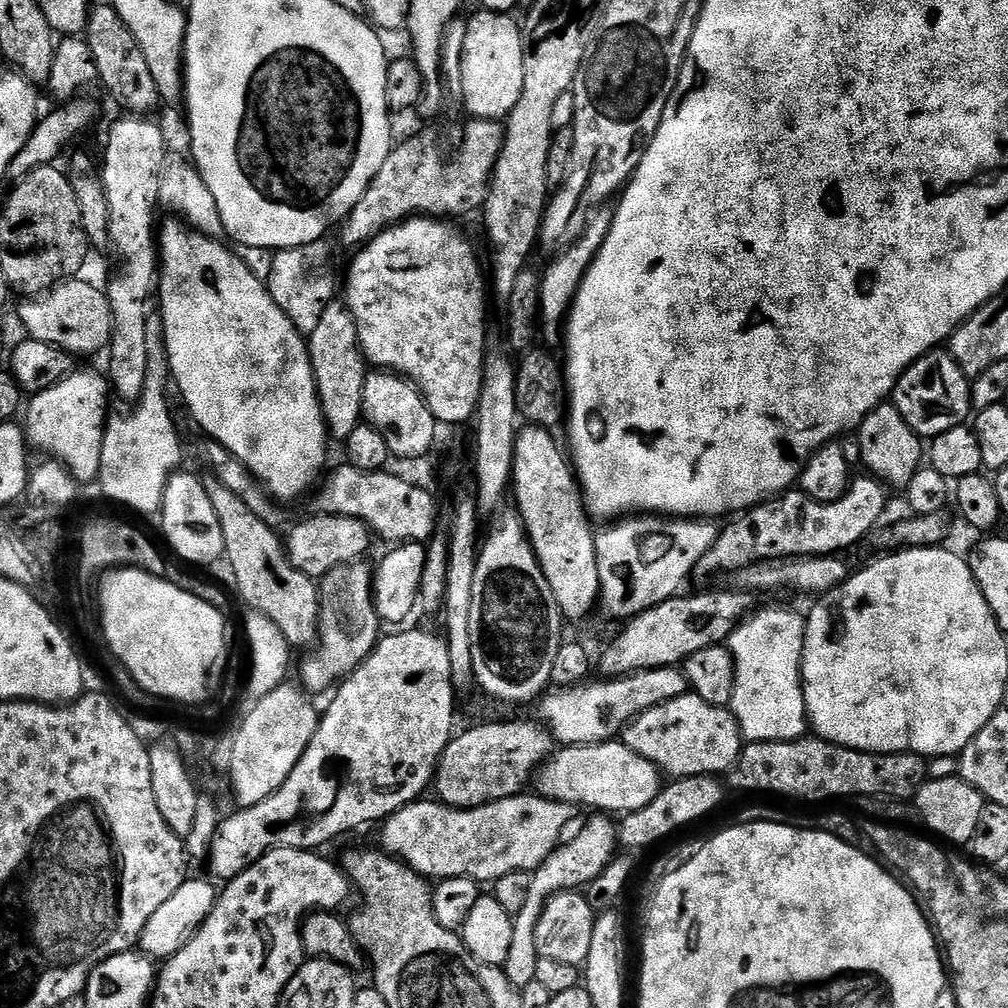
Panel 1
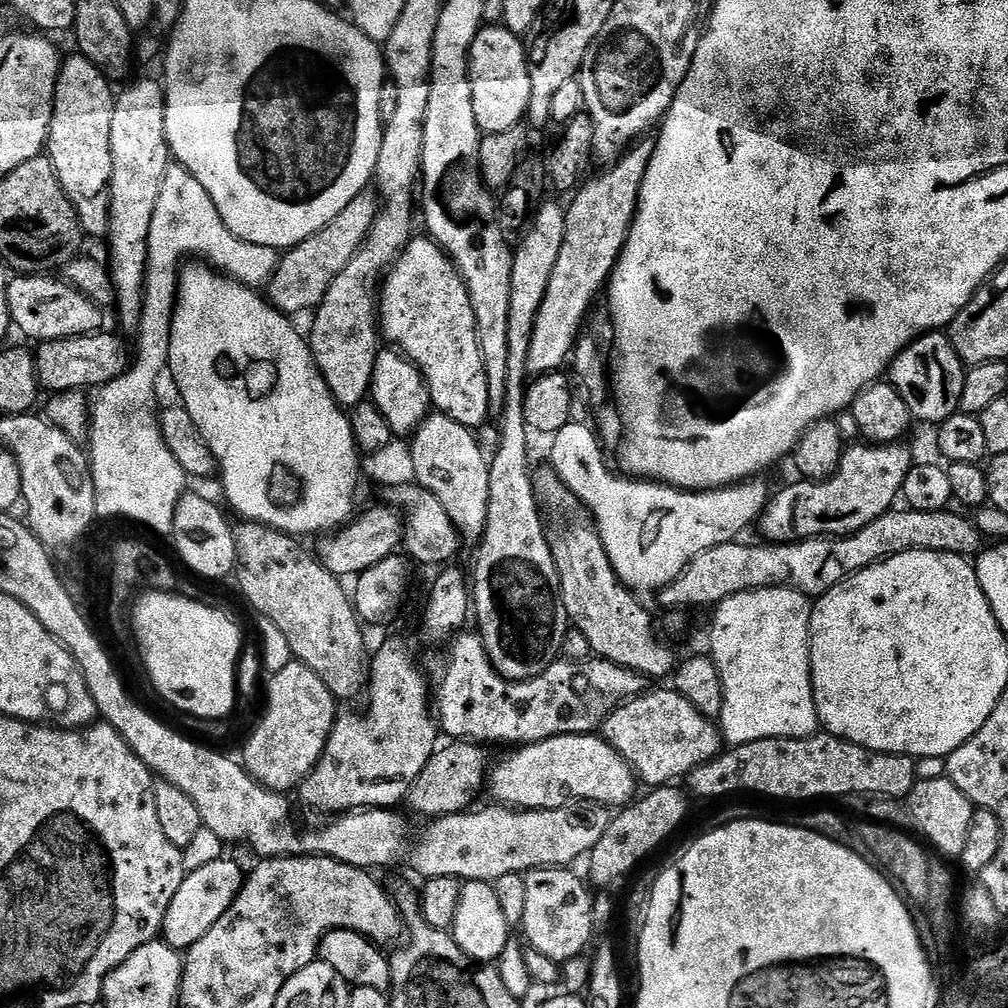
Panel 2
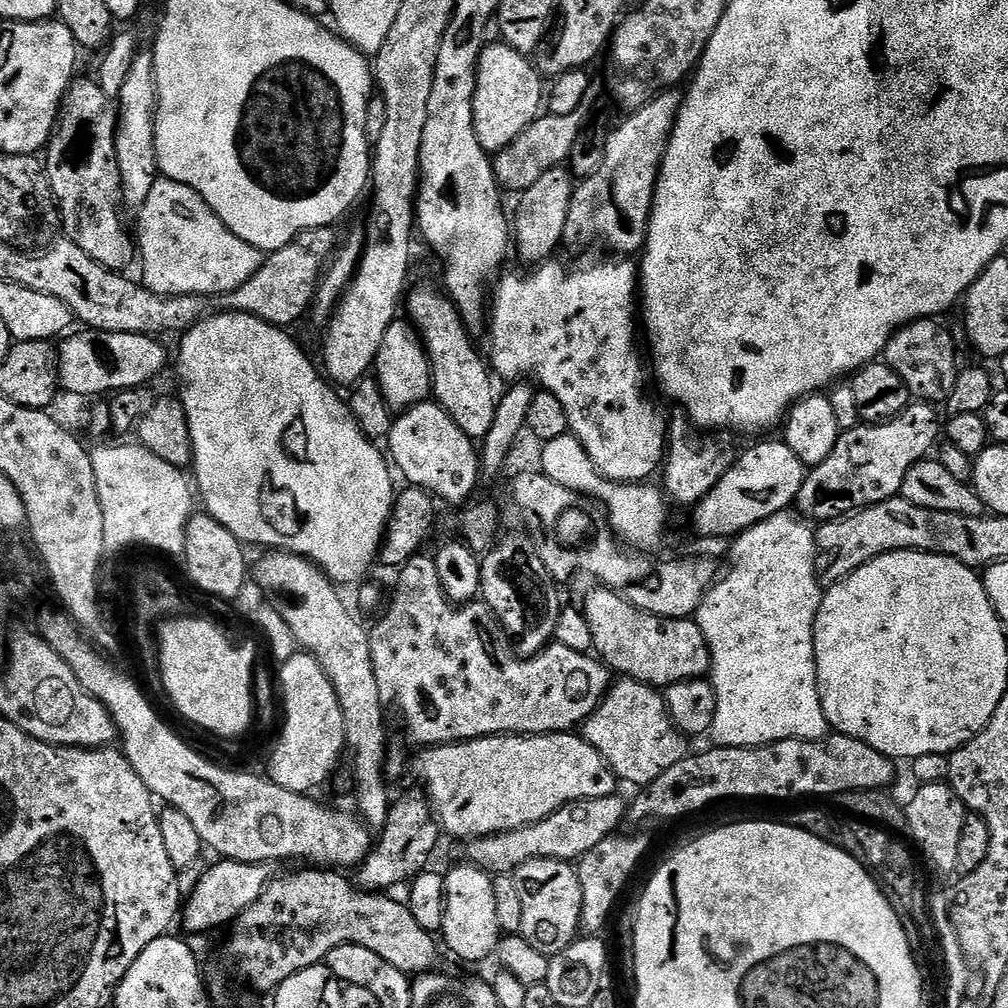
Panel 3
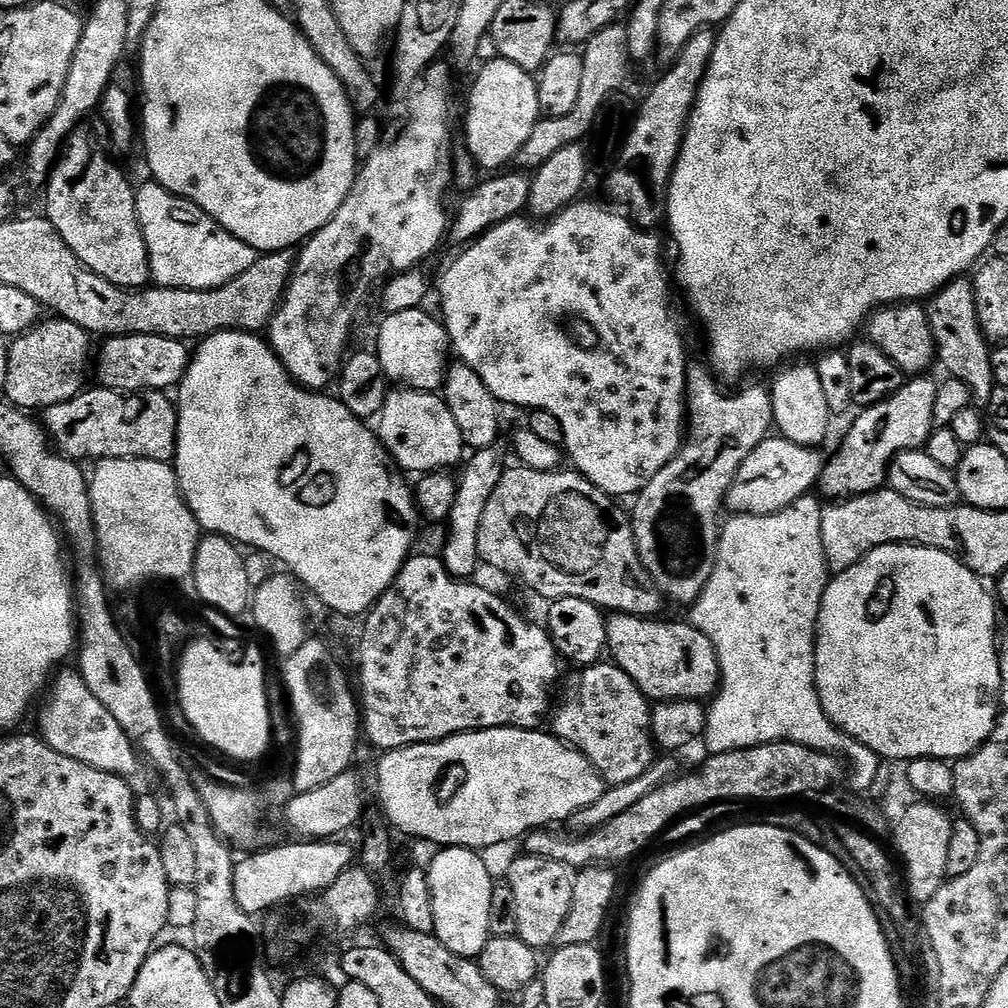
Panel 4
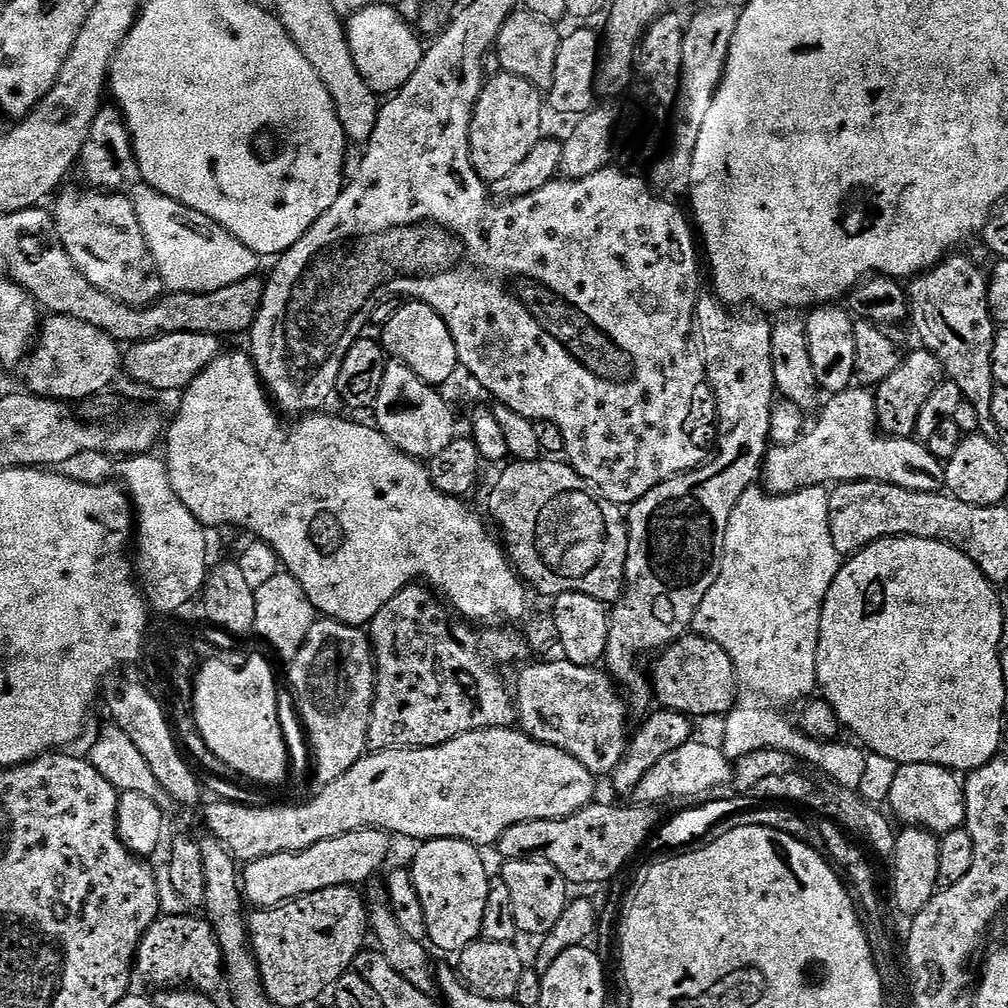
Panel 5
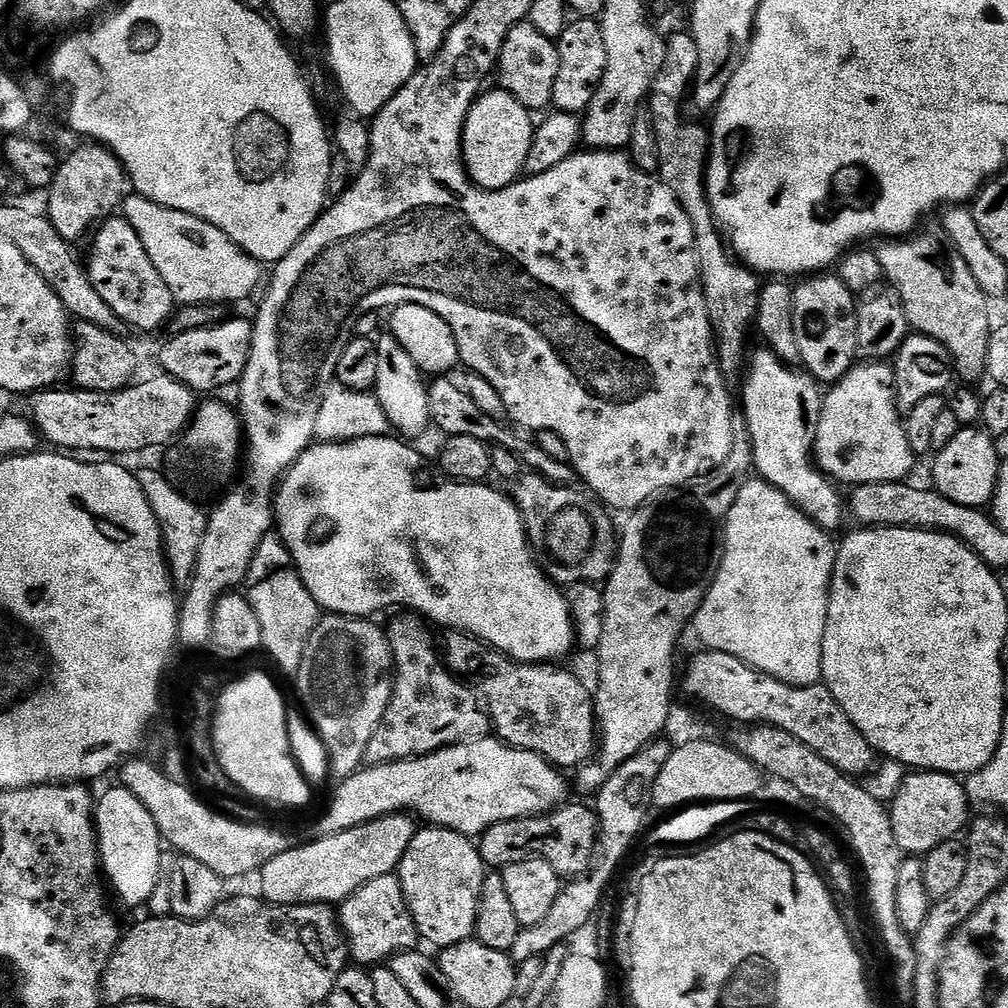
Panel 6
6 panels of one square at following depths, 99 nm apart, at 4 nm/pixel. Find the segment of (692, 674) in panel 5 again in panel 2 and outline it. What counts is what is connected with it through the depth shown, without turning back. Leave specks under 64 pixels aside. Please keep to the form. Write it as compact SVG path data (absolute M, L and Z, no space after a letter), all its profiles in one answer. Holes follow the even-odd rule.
M550 466L537 471L535 469L531 475L536 501L541 509L549 517L552 515L556 520L564 520L560 524L560 532L551 533L550 543L556 573L560 579L558 595L568 615L569 625L586 634L586 642L590 642L593 653L599 659L641 672L645 678L671 677L678 667L675 650L656 637L651 614L616 579L595 527L591 523L583 524L580 520L572 520L582 512L580 499L566 487L562 478L558 478L558 474Z

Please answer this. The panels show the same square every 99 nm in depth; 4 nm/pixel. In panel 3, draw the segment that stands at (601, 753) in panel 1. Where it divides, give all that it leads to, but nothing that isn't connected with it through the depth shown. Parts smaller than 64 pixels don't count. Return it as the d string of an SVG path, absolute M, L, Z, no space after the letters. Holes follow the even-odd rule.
M553 732L547 736L483 736L477 740L466 740L459 744L442 744L439 746L428 746L416 760L416 776L424 783L423 789L428 793L432 801L435 815L438 817L440 827L445 833L457 836L461 842L476 840L479 836L496 836L499 832L513 832L519 828L530 826L534 822L542 822L550 814L554 814L562 806L566 806L575 800L585 800L586 798L606 798L617 791L618 781L616 775L610 770L610 766L584 740L583 735L572 732Z

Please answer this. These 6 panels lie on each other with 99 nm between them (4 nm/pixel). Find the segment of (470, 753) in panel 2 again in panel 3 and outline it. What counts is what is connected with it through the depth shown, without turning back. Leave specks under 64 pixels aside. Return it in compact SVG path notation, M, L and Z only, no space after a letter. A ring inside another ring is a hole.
M423 791L408 792L404 797L393 799L392 809L379 838L368 857L355 869L354 883L365 892L383 893L399 884L407 885L419 872L429 867L428 859L442 837L439 819L434 815L433 805Z

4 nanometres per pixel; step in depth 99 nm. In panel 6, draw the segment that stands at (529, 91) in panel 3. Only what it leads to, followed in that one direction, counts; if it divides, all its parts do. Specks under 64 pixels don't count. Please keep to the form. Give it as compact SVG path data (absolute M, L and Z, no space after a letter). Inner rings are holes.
M503 90L483 93L476 97L464 123L462 159L468 179L485 192L509 188L521 179L526 154L534 131L533 113L518 98Z

